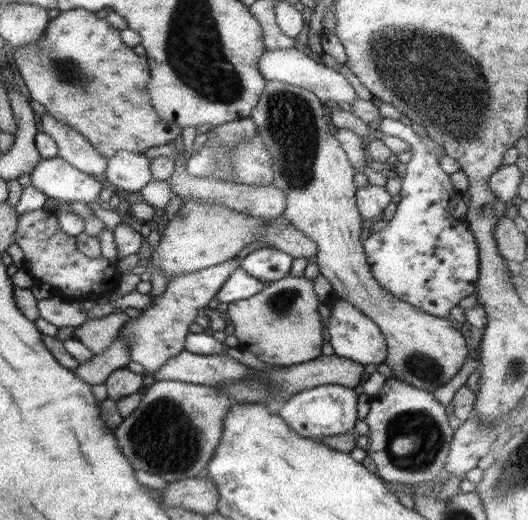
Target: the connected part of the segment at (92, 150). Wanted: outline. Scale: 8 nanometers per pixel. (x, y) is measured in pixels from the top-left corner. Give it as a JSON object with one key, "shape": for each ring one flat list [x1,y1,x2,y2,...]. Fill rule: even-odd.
{"shape":[[49,113,41,115,43,132,58,144,58,157,65,159,77,170,102,179,108,167,105,158,82,134,59,122]]}

